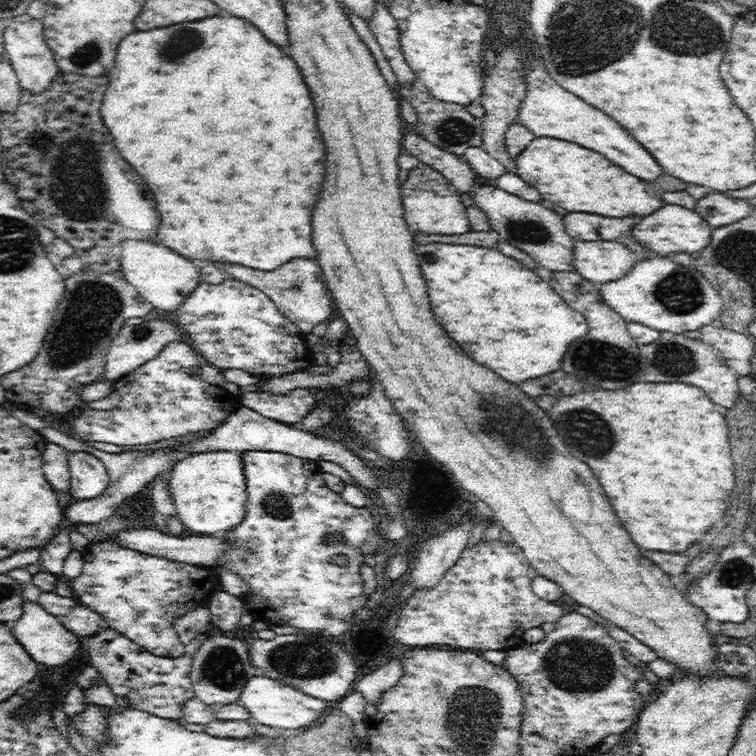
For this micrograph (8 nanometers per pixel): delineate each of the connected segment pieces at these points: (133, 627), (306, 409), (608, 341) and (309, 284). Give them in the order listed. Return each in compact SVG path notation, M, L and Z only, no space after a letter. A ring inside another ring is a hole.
M98 538L97 543L90 542L87 545L84 555L87 557L87 559L84 561L80 576L72 578L68 581L69 585L72 587L73 595L78 597L78 600L83 606L90 607L92 610L94 610L94 612L100 614L104 620L105 627L112 628L118 631L118 633L121 635L130 638L132 642L135 642L138 646L141 646L151 656L166 658L176 658L182 656L185 648L179 639L179 634L173 627L175 618L178 617L179 619L183 614L188 613L189 610L195 609L196 607L207 606L210 594L212 594L212 592L221 590L221 588L219 588L218 576L216 576L215 573L216 565L206 567L202 565L168 562L168 560L165 558L158 558L157 556L152 556L151 554L144 554L142 552L129 549L128 547L124 547L124 545L120 545L116 539L102 539L102 541L100 541L100 538Z
M294 388L285 395L260 390L242 393L238 402L266 418L289 425L301 422L317 404L309 388Z
M556 271L550 272L554 274L552 278L552 288L572 306L576 308L578 312L581 312L586 316L588 324L588 334L584 338L578 338L566 352L564 356L564 362L562 362L562 370L576 376L576 378L582 378L582 380L588 380L592 384L592 388L600 386L600 388L606 388L606 390L612 390L612 388L624 388L624 386L630 386L634 382L638 382L642 378L642 370L646 370L646 364L642 360L639 344L630 336L627 329L627 321L622 318L615 310L612 310L601 295L601 284L598 282L592 282L586 277L582 276L578 271ZM574 368L592 368L592 372L574 372Z
M293 258L271 271L236 266L236 264L230 266L230 264L218 263L216 266L226 275L264 291L277 309L305 334L310 333L316 324L327 322L332 316L333 298L327 289L325 276L317 258Z

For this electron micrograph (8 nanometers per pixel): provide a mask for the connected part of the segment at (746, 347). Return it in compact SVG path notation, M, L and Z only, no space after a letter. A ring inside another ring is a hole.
M704 325L699 328L701 339L722 352L729 366L740 376L746 376L751 371L751 358L755 346L748 335L727 329Z

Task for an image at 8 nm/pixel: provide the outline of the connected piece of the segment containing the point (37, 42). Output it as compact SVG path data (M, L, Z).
M24 13L8 20L4 29L5 54L12 68L16 71L20 86L26 91L39 93L48 88L53 78L58 74L58 63L54 60L54 53L45 42L43 21L34 20Z

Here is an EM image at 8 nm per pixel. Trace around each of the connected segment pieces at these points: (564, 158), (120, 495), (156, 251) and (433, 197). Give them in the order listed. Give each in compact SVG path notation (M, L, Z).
M538 136L516 156L515 161L516 174L520 175L522 180L537 188L543 200L550 200L565 208L569 213L592 212L592 214L622 218L622 216L646 216L662 206L662 198L656 192L654 184L628 174L624 168L612 164L608 158L600 156L594 150L586 150L575 142Z
M43 428L40 434L46 437L49 443L58 444L68 452L85 451L92 454L92 456L98 458L108 470L109 484L103 494L92 499L78 501L69 506L65 511L65 516L68 518L68 522L73 524L73 527L78 525L94 525L106 520L108 516L114 514L118 506L126 500L132 500L134 495L140 493L146 486L149 486L150 483L156 480L158 475L172 470L172 468L174 468L174 462L178 462L176 458L182 458L185 454L185 452L171 447L156 450L130 450L121 453L108 453L90 447L86 445L86 441L78 441L64 432L57 431L55 428Z
M150 239L124 240L120 244L120 270L124 278L150 304L160 310L175 312L178 306L184 304L185 298L198 286L198 264L177 254L171 248Z
M420 162L409 170L409 175L401 184L404 219L410 232L422 234L464 234L471 230L466 212L466 199L454 185L434 167Z

